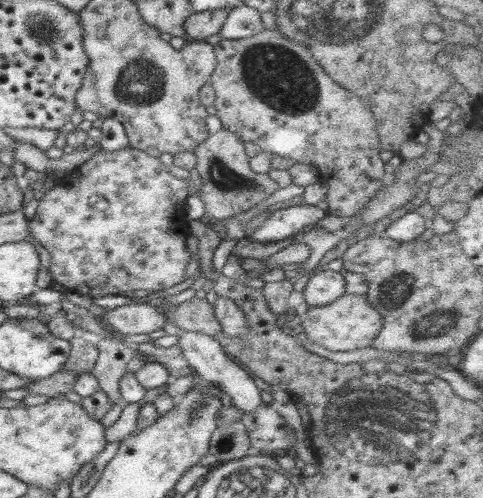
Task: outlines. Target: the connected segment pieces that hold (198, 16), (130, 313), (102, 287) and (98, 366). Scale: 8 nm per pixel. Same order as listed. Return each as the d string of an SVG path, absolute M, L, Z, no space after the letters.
M228 8L194 12L184 21L184 30L190 38L210 41L220 33L229 12Z
M132 303L110 310L106 308L107 314L96 317L102 326L104 322L109 323L117 331L124 335L150 334L154 330L162 330L167 323L164 314L150 304Z
M126 146L122 150L116 150L116 152L98 150L84 164L60 177L54 187L40 194L37 211L34 217L29 220L28 228L36 242L39 242L40 246L43 246L52 255L52 264L49 271L52 273L54 283L66 287L68 291L89 296L94 300L98 297L98 294L130 295L133 290L166 290L185 280L186 265L191 260L191 254L188 252L186 245L187 237L191 235L191 231L184 209L190 188L193 188L190 178L183 180L171 174L169 167L166 167L159 157L130 146Z
M102 337L97 347L98 360L90 374L97 379L101 391L106 392L114 404L122 402L119 381L128 373L126 365L135 358L136 350L115 337Z

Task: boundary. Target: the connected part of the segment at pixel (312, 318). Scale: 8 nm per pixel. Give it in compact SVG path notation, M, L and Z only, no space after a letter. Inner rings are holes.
M344 293L340 297L331 304L310 307L299 319L299 330L306 334L308 340L334 352L370 346L382 328L382 316L369 304L366 295Z

